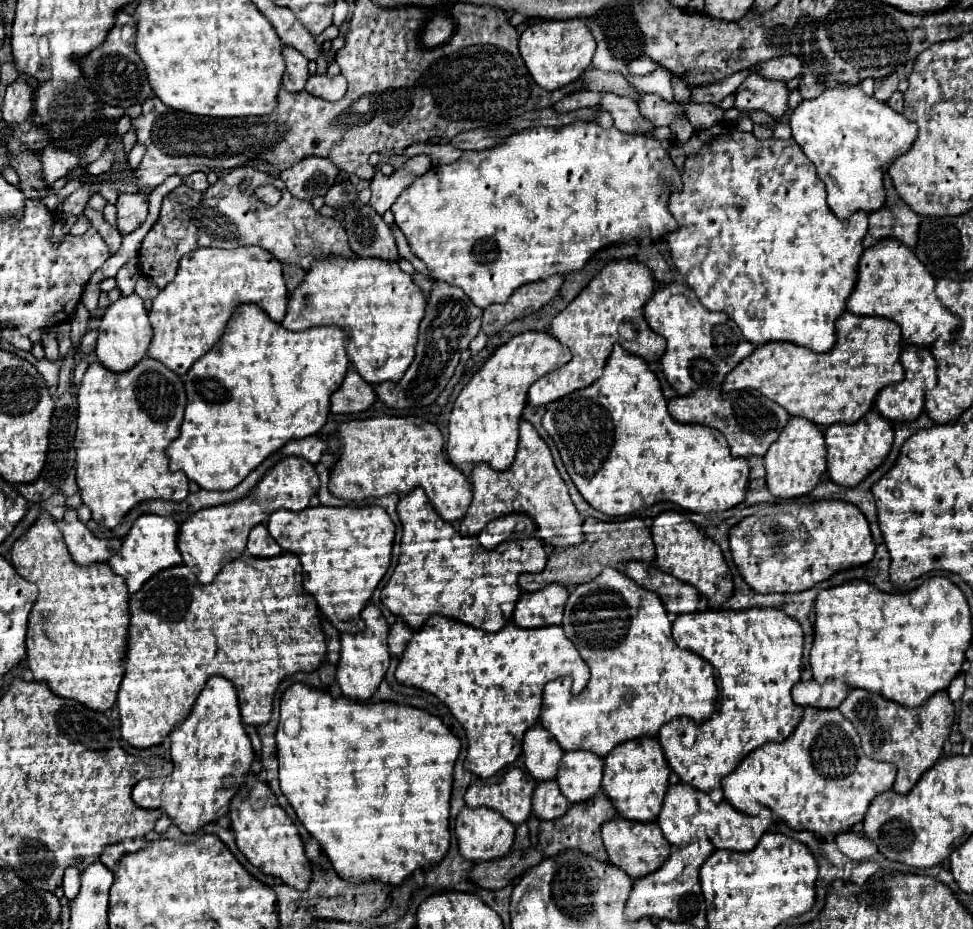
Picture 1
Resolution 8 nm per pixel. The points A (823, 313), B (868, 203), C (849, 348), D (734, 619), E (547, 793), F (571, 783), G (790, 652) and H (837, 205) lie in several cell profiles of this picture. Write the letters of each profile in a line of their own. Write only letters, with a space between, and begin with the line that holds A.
A
B H
C
D G
E
F

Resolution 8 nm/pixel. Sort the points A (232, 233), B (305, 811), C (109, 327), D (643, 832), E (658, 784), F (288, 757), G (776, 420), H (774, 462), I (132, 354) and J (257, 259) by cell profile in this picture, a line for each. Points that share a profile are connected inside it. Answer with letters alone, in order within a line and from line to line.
A
B F
C I
D
E
G
H
J

